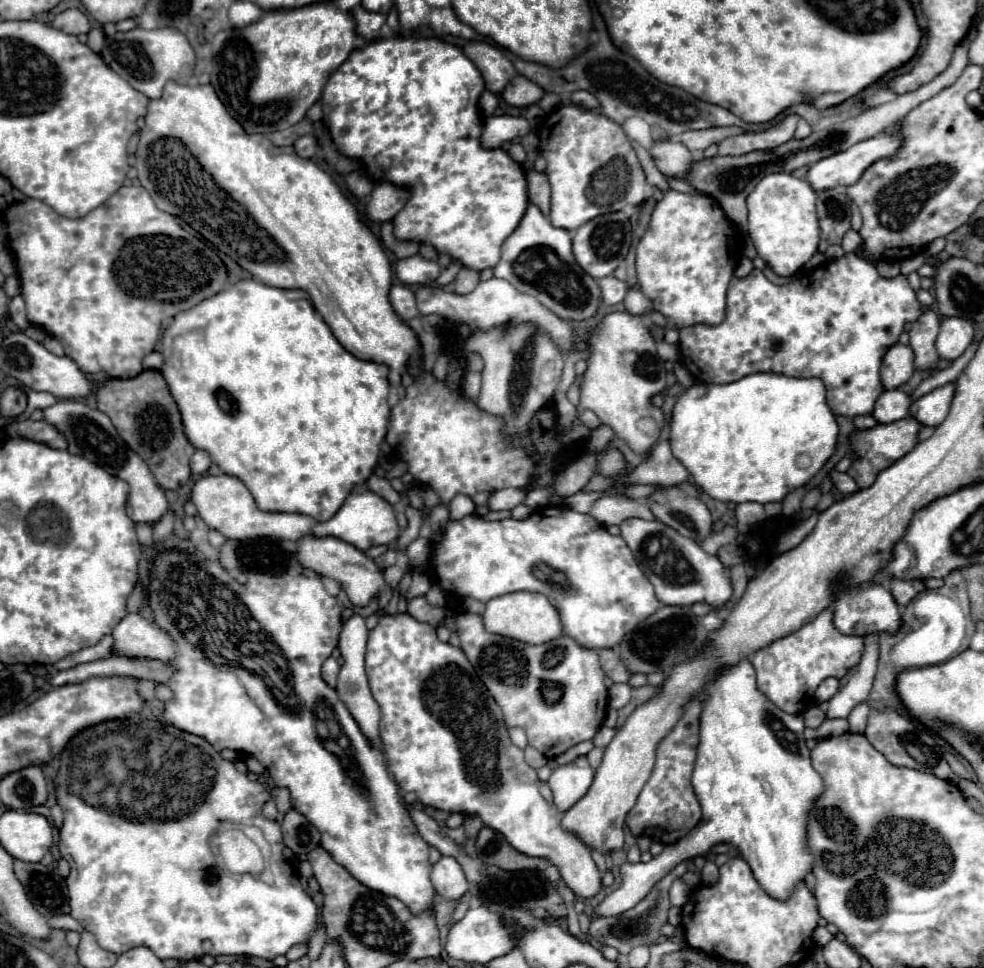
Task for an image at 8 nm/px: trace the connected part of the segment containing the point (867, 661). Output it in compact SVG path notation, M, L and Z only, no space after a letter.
M865 636L865 652L861 662L841 680L839 692L829 700L827 718L847 718L851 710L869 698L869 690L877 672L879 636Z

